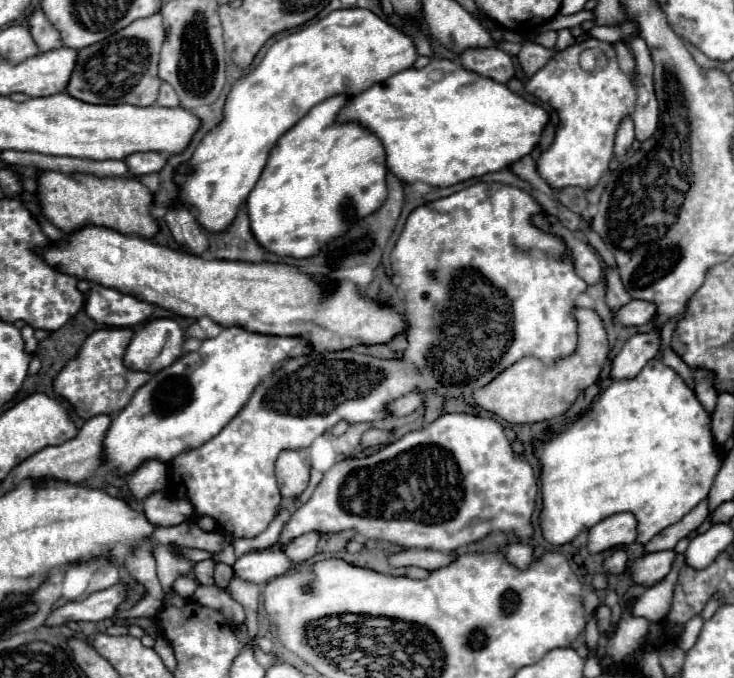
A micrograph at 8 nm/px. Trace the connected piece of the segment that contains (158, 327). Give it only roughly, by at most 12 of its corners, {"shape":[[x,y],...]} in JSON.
{"shape":[[153,319],[131,339],[125,367],[157,373],[183,345],[173,319]]}

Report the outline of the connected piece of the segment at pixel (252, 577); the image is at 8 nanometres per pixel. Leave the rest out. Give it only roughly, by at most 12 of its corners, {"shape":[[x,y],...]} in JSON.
{"shape":[[283,551],[245,553],[233,565],[235,577],[265,583],[297,563]]}

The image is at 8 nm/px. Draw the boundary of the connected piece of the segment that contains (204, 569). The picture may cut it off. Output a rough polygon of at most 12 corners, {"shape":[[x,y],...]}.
{"shape":[[199,561],[195,575],[201,585],[213,583],[213,561]]}

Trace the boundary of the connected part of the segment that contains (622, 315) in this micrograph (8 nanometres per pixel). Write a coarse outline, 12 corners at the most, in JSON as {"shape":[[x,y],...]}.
{"shape":[[633,299],[615,313],[619,325],[645,325],[657,313],[655,303]]}

